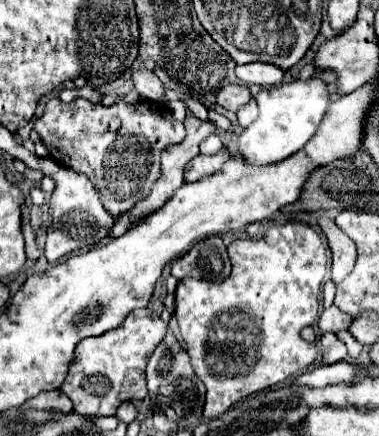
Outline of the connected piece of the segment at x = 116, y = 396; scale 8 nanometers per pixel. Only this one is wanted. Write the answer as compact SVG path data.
M136 309L118 327L100 337L88 337L78 343L70 371L62 383L62 391L72 399L74 411L80 415L110 417L116 413L122 401L140 401L146 397L144 371L148 355L160 345L166 333L164 321L148 311Z

